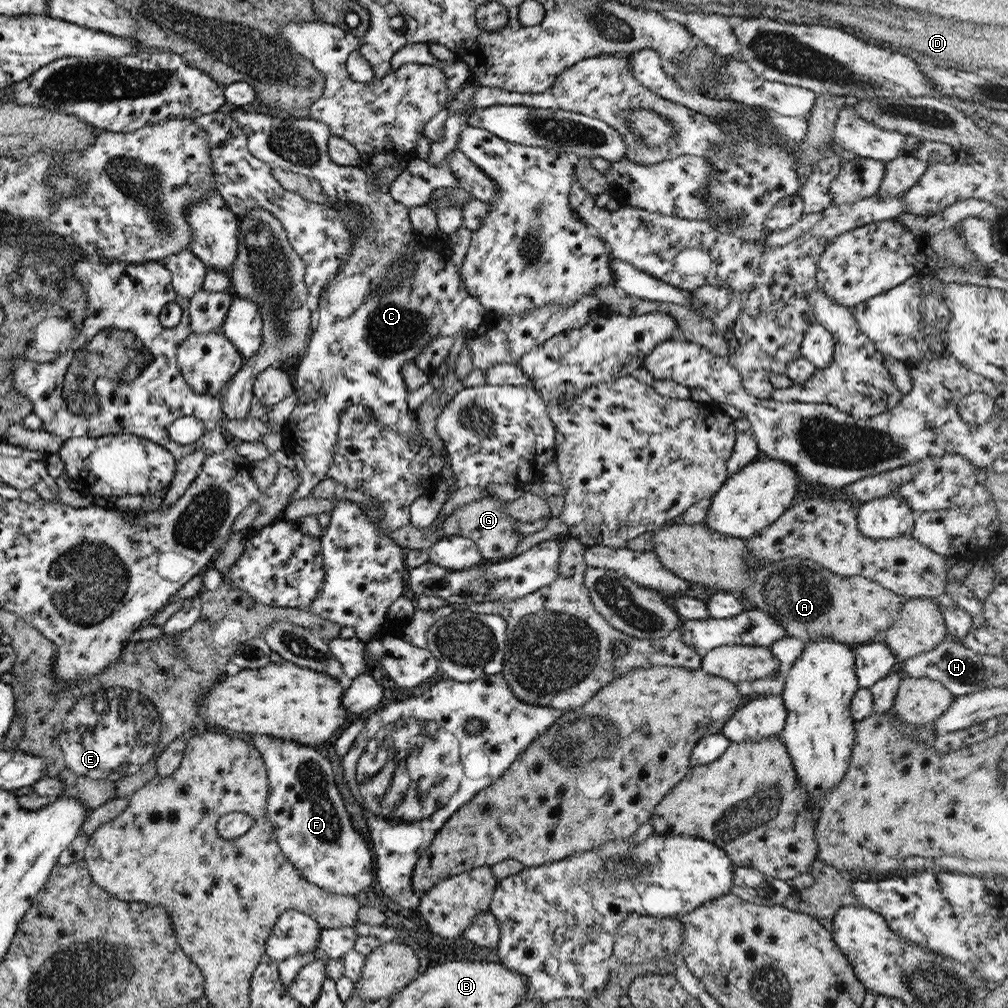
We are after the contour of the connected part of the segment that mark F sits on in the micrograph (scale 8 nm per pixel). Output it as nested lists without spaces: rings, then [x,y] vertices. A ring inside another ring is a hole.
[[[249,734],[253,739],[252,747],[259,752],[259,756],[263,759],[264,768],[267,773],[268,778],[268,797],[266,802],[266,819],[272,824],[272,838],[281,849],[281,852],[289,859],[289,862],[298,870],[298,873],[311,884],[316,887],[322,888],[323,890],[329,891],[330,893],[336,895],[354,895],[356,897],[362,898],[363,894],[371,887],[374,882],[373,880],[373,868],[375,867],[374,857],[371,852],[367,849],[367,844],[365,840],[359,836],[359,834],[351,826],[349,821],[349,815],[343,807],[343,802],[341,801],[341,796],[335,787],[335,782],[333,781],[333,772],[331,771],[331,765],[329,761],[321,754],[319,754],[313,748],[307,745],[297,745],[295,742],[290,740],[283,740],[282,738],[273,738],[272,736],[265,736],[264,734]]]

